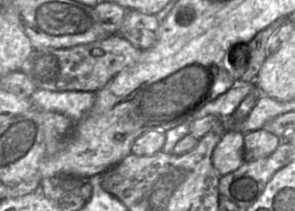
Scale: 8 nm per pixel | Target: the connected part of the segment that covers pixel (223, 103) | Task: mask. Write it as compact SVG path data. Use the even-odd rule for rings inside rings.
M238 82L218 98L207 103L195 112L191 120L200 119L206 115L216 115L221 119L230 118L253 88L254 83Z

